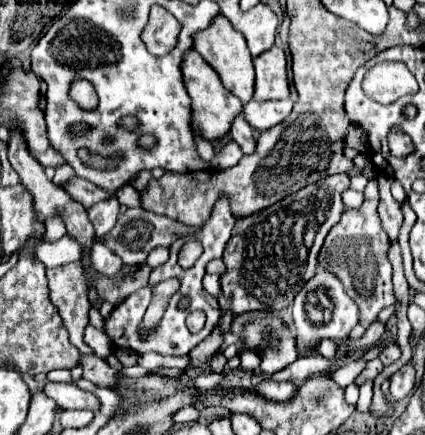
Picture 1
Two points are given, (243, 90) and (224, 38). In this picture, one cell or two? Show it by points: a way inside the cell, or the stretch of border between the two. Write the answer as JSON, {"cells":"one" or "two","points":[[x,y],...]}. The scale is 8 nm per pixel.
{"cells":"one","points":[[231,65]]}

